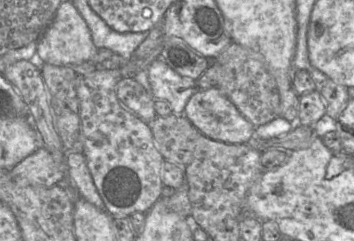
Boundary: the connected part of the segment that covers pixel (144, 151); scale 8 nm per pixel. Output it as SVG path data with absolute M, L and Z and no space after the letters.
M157 24L121 67L108 70L98 68L91 74L81 76L77 86L79 114L84 136L83 154L93 182L104 203L104 210L112 217L129 217L135 212L146 213L163 196L161 168L165 159L157 149L150 125L132 114L119 102L116 96L116 86L121 78L133 76L137 71L147 68L156 57L160 57L164 40L163 28Z

